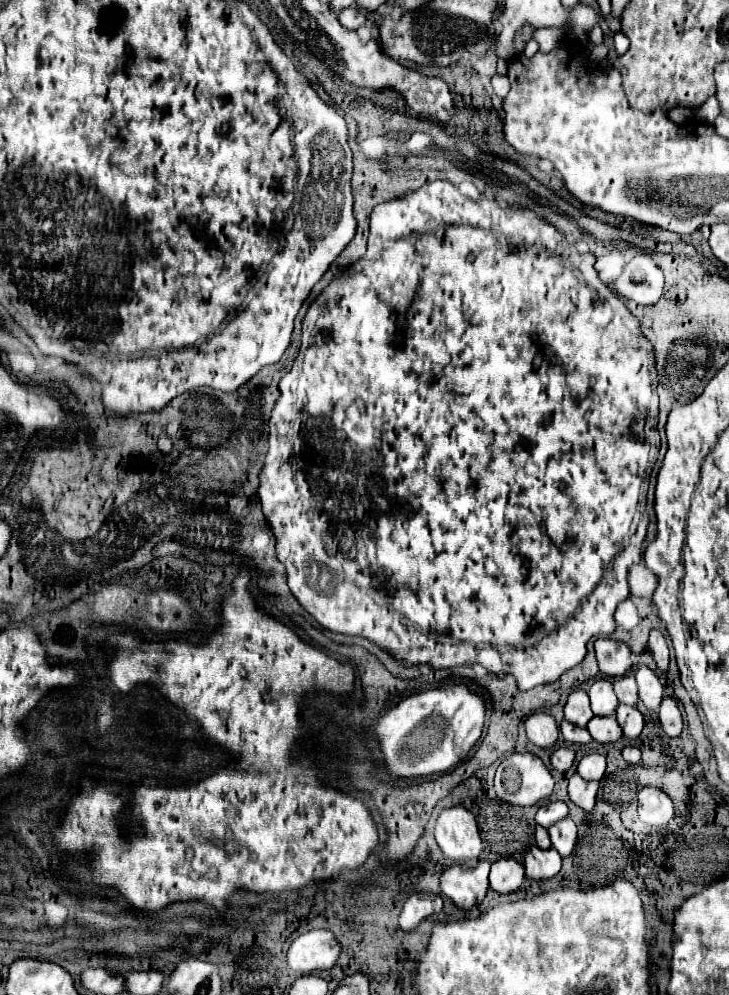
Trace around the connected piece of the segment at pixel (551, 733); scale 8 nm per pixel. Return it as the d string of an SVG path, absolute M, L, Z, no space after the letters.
M535 712L525 720L525 728L527 728L527 738L541 748L549 748L557 742L559 738L559 726L555 722L553 716L545 714L545 712Z

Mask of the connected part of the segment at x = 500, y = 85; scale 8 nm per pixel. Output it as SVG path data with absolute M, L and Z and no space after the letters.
M493 76L491 82L493 82L493 90L497 96L505 98L509 94L509 80L505 76Z

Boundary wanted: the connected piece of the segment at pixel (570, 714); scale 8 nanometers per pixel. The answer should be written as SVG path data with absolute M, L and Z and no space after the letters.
M575 690L569 694L569 700L565 704L565 720L577 724L577 726L587 726L587 722L593 718L591 706L589 706L589 696L585 690Z

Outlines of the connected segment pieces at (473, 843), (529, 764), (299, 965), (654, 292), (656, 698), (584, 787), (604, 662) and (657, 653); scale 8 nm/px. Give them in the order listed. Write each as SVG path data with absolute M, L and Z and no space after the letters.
M453 806L439 814L435 822L435 840L441 852L457 862L477 860L483 848L477 822L463 806Z
M515 752L507 756L495 774L495 792L499 800L515 806L533 806L553 794L555 780L539 756Z
M309 930L297 936L287 952L287 962L295 972L311 974L331 970L341 954L341 944L331 930Z
M639 254L615 280L615 290L641 306L653 306L663 296L663 272L649 254Z
M639 666L639 670L635 672L635 678L639 686L639 698L643 700L643 704L649 710L659 710L659 704L663 700L663 684L659 676L651 668Z
M577 772L569 778L569 798L573 800L573 804L577 804L583 810L593 810L597 790L599 790L599 782L585 780Z
M599 638L595 640L595 652L597 652L599 670L605 676L625 676L633 666L631 650L621 640Z
M653 630L651 636L649 636L649 650L657 662L657 668L661 672L667 672L667 666L669 666L669 648L667 648L667 642L663 638L663 634L659 630Z

